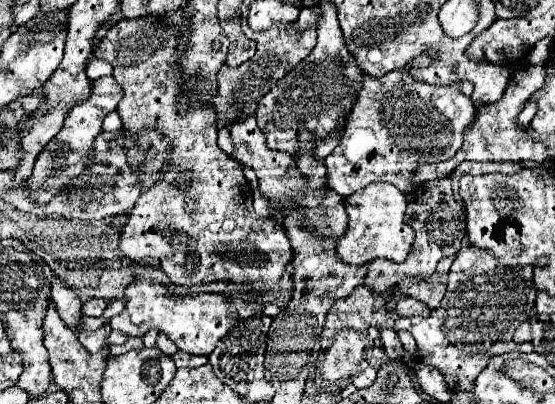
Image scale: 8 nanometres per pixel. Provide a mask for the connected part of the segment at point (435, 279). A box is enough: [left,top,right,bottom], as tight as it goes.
[391,258,453,310]

